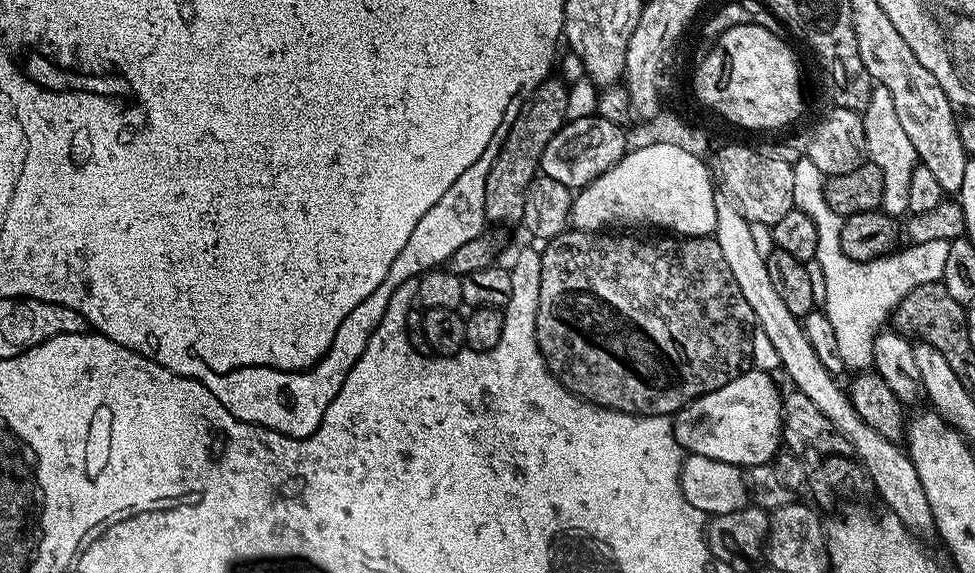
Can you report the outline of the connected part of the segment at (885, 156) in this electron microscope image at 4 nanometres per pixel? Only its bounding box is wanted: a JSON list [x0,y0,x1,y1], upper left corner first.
[862,84,918,217]

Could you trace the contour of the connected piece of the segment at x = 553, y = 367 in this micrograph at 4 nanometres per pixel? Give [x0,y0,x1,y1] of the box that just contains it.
[536,230,756,417]

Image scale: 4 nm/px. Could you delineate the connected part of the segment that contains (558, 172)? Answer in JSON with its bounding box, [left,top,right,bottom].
[540,114,630,190]

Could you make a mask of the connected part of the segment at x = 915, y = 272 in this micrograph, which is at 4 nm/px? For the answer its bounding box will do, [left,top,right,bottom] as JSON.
[792,154,950,362]

